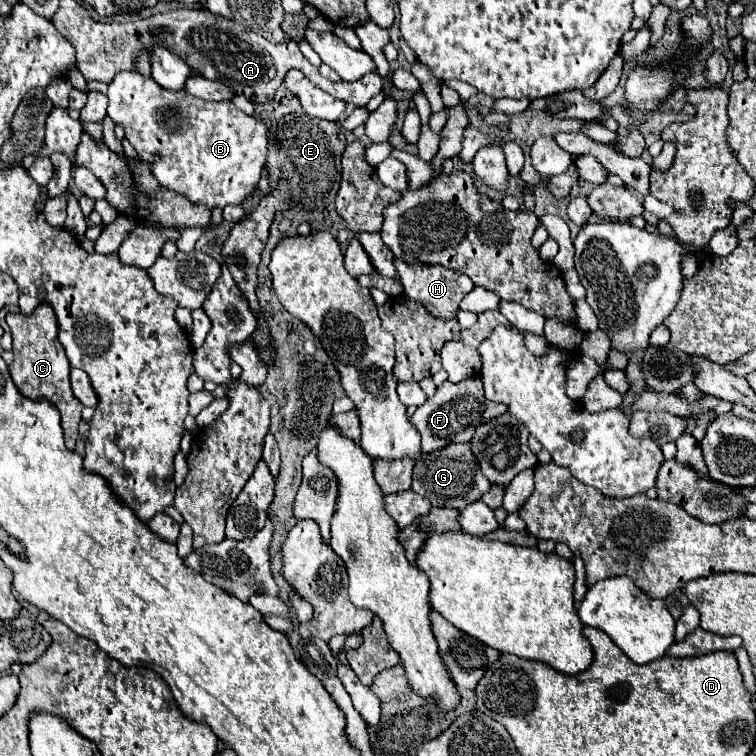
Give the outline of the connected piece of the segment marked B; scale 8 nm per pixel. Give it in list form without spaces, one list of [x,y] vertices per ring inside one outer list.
[[[137,71],[117,73],[109,83],[107,97],[107,115],[125,127],[125,137],[135,147],[139,159],[153,161],[153,155],[161,157],[161,161],[153,161],[153,175],[163,187],[177,191],[207,209],[241,205],[255,191],[267,153],[267,127],[263,121],[239,111],[229,101],[203,101],[183,89],[175,93],[165,91],[153,79],[147,79]]]

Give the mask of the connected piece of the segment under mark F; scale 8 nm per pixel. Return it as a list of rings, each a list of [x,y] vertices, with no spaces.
[[[471,377],[471,379],[465,379],[461,383],[445,381],[441,387],[437,387],[435,395],[429,397],[411,415],[411,423],[421,433],[423,453],[431,453],[431,451],[443,449],[445,445],[451,445],[451,443],[469,443],[473,439],[473,433],[475,433],[477,425],[483,425],[485,421],[491,421],[493,417],[499,417],[505,411],[507,411],[505,405],[485,399],[481,379]]]

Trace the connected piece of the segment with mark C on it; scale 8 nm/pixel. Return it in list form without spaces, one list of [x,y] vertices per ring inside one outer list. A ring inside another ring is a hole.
[[[41,303],[31,315],[25,313],[7,313],[7,325],[13,335],[13,355],[15,361],[9,365],[9,373],[13,377],[13,383],[17,389],[29,397],[29,399],[49,399],[53,405],[57,405],[61,413],[61,427],[65,431],[65,445],[69,449],[75,449],[77,439],[77,427],[81,421],[83,405],[73,397],[73,389],[69,385],[69,361],[65,355],[63,345],[57,341],[59,325],[57,317],[53,313],[51,305]]]

